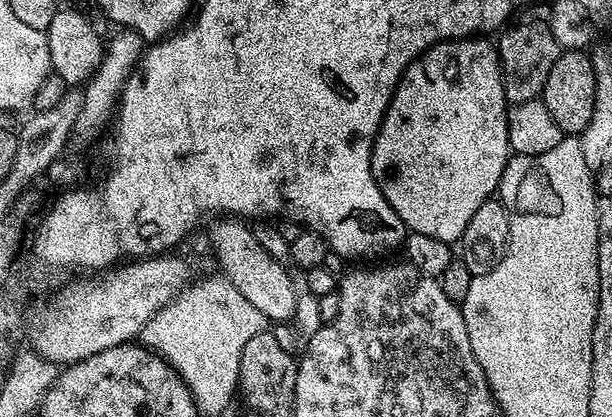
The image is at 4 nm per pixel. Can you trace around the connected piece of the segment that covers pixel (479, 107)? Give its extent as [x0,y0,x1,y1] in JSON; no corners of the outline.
[372,36,512,243]

